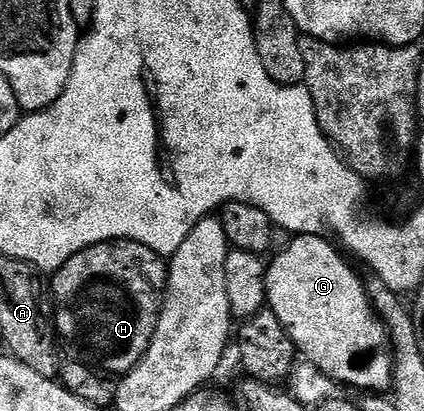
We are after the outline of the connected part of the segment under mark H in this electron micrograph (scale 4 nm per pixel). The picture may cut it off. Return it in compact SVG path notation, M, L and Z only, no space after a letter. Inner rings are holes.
M118 240L100 242L67 260L52 275L51 301L55 311L55 330L62 343L70 342L82 359L109 376L124 376L141 362L155 328L159 324L161 303L165 292L167 262L161 255L138 242Z

